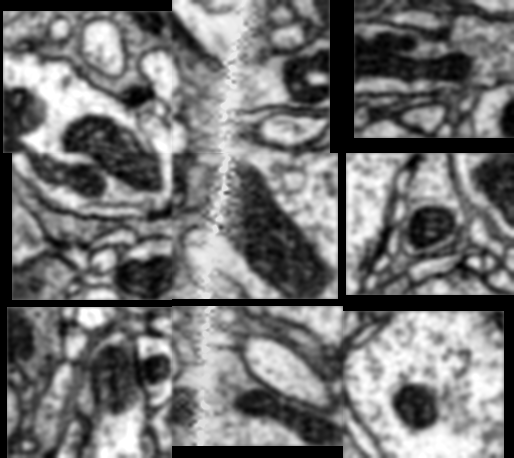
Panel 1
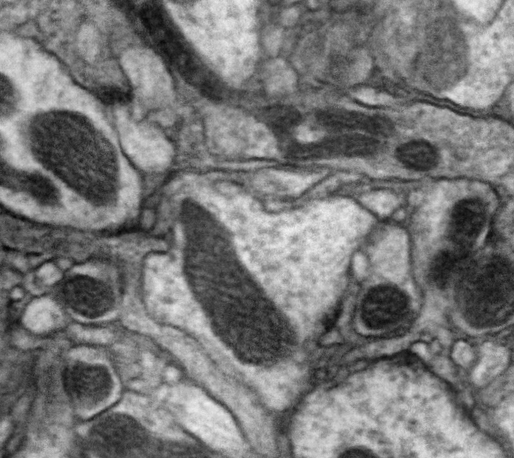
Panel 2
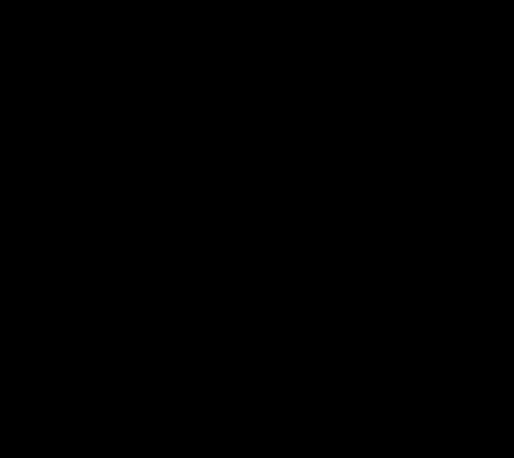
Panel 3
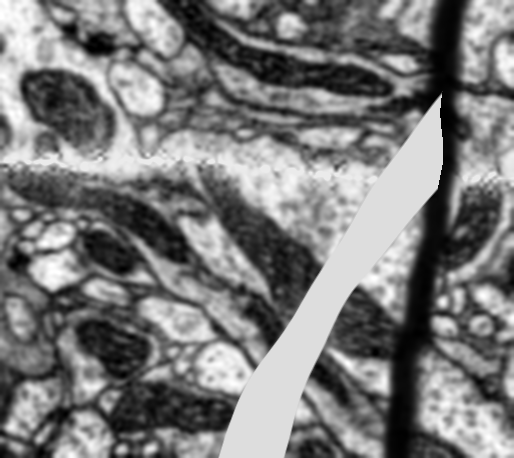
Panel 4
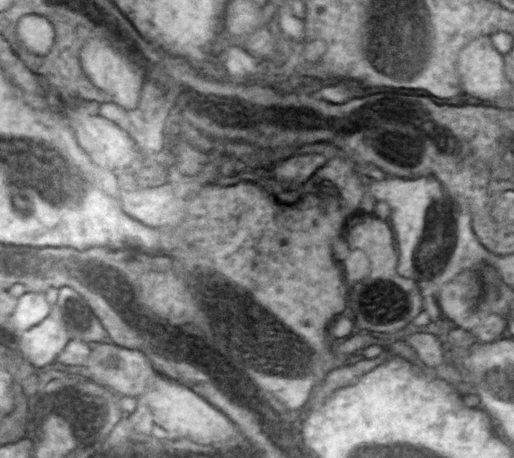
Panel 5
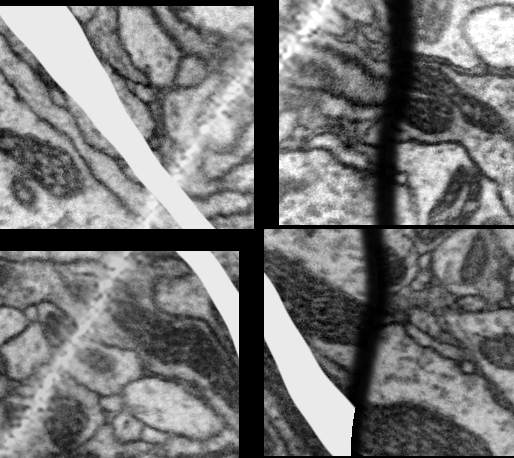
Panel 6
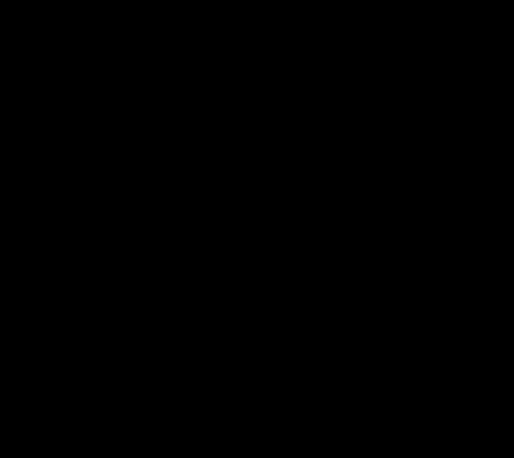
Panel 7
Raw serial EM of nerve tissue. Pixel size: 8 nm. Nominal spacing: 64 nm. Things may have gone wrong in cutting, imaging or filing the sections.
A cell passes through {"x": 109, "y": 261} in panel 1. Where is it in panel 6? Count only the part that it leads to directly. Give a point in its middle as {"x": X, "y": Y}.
{"x": 7, "y": 323}

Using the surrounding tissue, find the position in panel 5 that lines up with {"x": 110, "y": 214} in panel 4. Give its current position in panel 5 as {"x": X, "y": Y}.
{"x": 77, "y": 279}

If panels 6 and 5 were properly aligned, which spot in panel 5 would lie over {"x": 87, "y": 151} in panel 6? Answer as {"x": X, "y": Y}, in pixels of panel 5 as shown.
{"x": 79, "y": 154}

